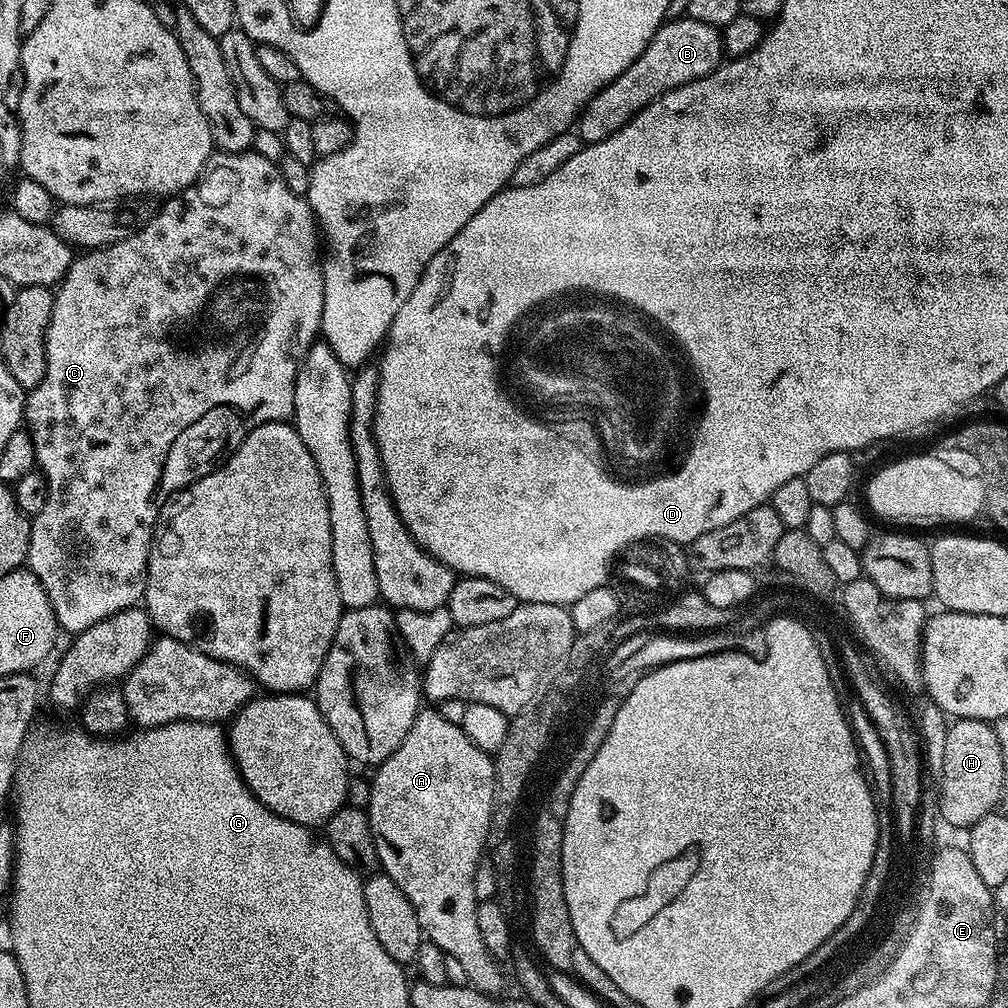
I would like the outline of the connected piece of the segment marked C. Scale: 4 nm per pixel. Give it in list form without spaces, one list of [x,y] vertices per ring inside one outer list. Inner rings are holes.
[[[213,151],[212,157],[206,162],[204,172],[196,179],[185,192],[180,192],[177,196],[165,199],[164,204],[159,205],[158,211],[153,215],[146,226],[142,226],[130,238],[122,242],[114,242],[105,248],[93,248],[79,255],[74,261],[55,289],[52,297],[52,317],[48,323],[48,337],[46,338],[46,378],[37,388],[31,389],[27,393],[24,401],[24,424],[27,432],[32,436],[34,442],[34,454],[36,455],[36,467],[44,473],[48,483],[48,497],[46,506],[31,521],[32,533],[28,543],[28,559],[26,567],[28,571],[34,573],[38,582],[42,582],[42,590],[46,590],[46,598],[50,598],[50,606],[54,610],[54,618],[61,629],[64,628],[71,634],[79,634],[90,630],[94,622],[102,622],[114,614],[118,614],[127,608],[137,607],[143,601],[144,591],[146,590],[146,574],[148,573],[148,555],[150,554],[150,542],[156,529],[156,519],[160,513],[160,506],[167,502],[175,492],[181,488],[187,488],[201,476],[210,474],[225,458],[236,451],[236,447],[242,443],[248,435],[258,426],[263,424],[274,424],[284,422],[293,415],[295,410],[295,380],[300,370],[300,364],[308,349],[317,343],[320,336],[320,319],[322,318],[322,298],[324,297],[324,265],[322,263],[322,240],[318,235],[318,221],[312,212],[312,207],[308,205],[307,199],[299,196],[286,186],[280,173],[277,161],[262,158],[254,151],[247,152],[221,152]]]

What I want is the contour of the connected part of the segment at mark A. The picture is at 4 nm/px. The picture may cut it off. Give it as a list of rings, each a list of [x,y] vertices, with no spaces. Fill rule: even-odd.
[[[425,707],[416,716],[414,726],[410,726],[410,734],[406,734],[402,746],[398,746],[398,750],[394,750],[394,754],[390,754],[390,758],[386,758],[380,763],[375,772],[376,777],[371,777],[370,780],[372,793],[366,811],[370,830],[374,834],[374,846],[378,850],[383,875],[388,876],[394,882],[398,882],[398,890],[402,890],[402,894],[406,894],[406,898],[410,898],[410,906],[414,906],[414,910],[418,914],[421,933],[429,941],[432,941],[434,946],[440,947],[446,956],[457,959],[463,965],[468,984],[480,992],[499,993],[499,988],[504,984],[504,972],[500,969],[503,967],[501,961],[492,956],[490,950],[486,950],[486,942],[482,942],[482,934],[478,930],[478,914],[476,913],[478,901],[474,894],[474,874],[480,864],[481,856],[486,851],[486,845],[480,840],[480,826],[482,824],[487,827],[491,826],[492,809],[496,803],[496,766],[493,757],[485,749],[479,748],[464,733],[464,729],[459,724],[446,722],[446,718],[442,718],[442,714],[435,707]]]

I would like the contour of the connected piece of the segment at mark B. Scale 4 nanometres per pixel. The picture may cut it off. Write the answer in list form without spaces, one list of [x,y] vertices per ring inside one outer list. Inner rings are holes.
[[[665,19],[639,58],[580,111],[574,131],[584,144],[597,144],[610,138],[610,134],[622,130],[626,122],[630,122],[643,108],[654,103],[663,92],[686,86],[720,67],[725,59],[721,29],[706,26],[706,22],[697,20],[672,19]]]

